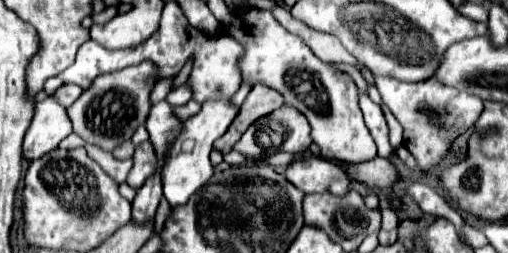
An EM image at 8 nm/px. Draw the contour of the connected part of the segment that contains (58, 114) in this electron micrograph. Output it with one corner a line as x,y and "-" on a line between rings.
54,96
36,102
32,124
24,136
24,156
28,160
40,158
72,132
72,122
68,118
66,106
62,106

